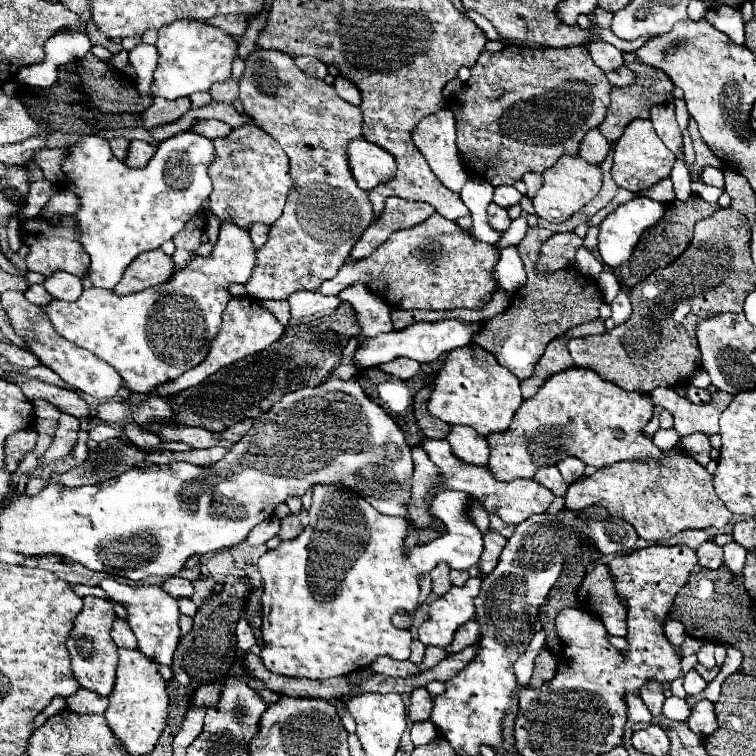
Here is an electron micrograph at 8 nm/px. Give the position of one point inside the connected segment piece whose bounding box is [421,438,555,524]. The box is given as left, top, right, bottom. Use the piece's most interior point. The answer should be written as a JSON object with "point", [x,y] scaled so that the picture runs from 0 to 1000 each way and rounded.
{"point":[681,664]}

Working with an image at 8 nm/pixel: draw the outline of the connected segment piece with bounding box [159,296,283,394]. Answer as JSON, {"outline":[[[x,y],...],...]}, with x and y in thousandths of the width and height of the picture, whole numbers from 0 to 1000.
{"outline":[[[321,392],[321,394],[308,394],[303,399],[303,405],[298,407],[295,413],[295,429],[292,429],[292,437],[290,442],[284,444],[284,450],[279,450],[279,463],[274,468],[274,474],[253,487],[250,492],[245,492],[242,497],[237,497],[231,505],[224,505],[221,511],[213,511],[210,519],[213,521],[229,521],[229,519],[239,519],[250,511],[258,511],[263,505],[269,505],[274,497],[284,495],[287,489],[292,489],[295,484],[303,484],[329,468],[337,468],[337,466],[345,466],[351,460],[356,460],[364,450],[369,450],[374,442],[374,431],[369,429],[369,423],[345,405],[343,397],[337,394],[329,394],[329,392]]]}

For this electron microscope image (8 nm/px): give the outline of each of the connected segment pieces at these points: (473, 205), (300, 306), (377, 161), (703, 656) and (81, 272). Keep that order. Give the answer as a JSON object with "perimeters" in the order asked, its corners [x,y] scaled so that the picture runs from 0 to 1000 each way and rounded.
{"perimeters":[[[[639,235],[618,238],[618,243],[607,254],[610,265],[615,267],[615,272],[623,280],[623,310],[631,317],[639,317],[647,323],[657,323],[663,317],[663,310],[655,307],[644,291],[644,275],[651,267],[652,255],[653,247],[644,243],[644,238],[639,238]]],[[[390,386],[382,392],[385,418],[388,421],[406,421],[417,415],[440,413],[454,397],[448,392],[430,392],[425,386]]],[[[480,183],[462,185],[459,214],[472,246],[483,254],[512,238],[512,233],[522,230],[522,212],[517,212],[517,204]]],[[[933,847],[933,849],[930,849],[930,854],[927,854],[927,857],[925,857],[925,862],[922,862],[925,878],[930,878],[933,884],[943,884],[943,860],[946,860],[946,849]]],[[[49,286],[44,291],[28,294],[28,315],[30,323],[36,323],[41,328],[38,339],[36,339],[36,357],[41,360],[52,360],[57,365],[67,365],[73,360],[91,360],[102,368],[115,365],[118,360],[118,339],[110,331],[110,325],[102,317],[102,307],[97,304],[99,294],[94,286],[83,288],[78,299],[70,299],[65,291]]]]}

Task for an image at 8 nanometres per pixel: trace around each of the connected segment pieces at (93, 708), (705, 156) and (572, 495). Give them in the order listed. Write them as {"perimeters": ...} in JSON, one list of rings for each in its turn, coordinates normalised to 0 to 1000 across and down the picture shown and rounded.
{"perimeters":[[[[104,910],[102,921],[91,921],[89,937],[102,944],[136,944],[142,937],[142,923],[120,915],[120,913]]],[[[917,156],[911,159],[911,177],[914,177],[914,183],[917,183],[917,196],[919,196],[919,204],[922,204],[922,212],[919,212],[919,217],[917,217],[914,235],[917,235],[917,238],[925,238],[927,228],[930,228],[935,220],[956,222],[956,214],[935,196],[935,190],[930,190],[930,183],[925,180],[925,172],[922,172],[922,164],[919,164]]],[[[901,595],[880,598],[880,606],[872,614],[866,614],[866,608],[851,611],[851,614],[811,614],[811,616],[790,622],[779,632],[758,638],[747,656],[747,669],[753,675],[771,675],[782,667],[795,667],[798,672],[803,672],[808,683],[824,685],[840,698],[845,712],[858,714],[858,717],[882,714],[903,701],[919,701],[919,698],[927,701],[927,698],[940,698],[940,696],[956,698],[970,685],[970,680],[959,672],[959,667],[951,661],[943,646],[943,630]]]]}

